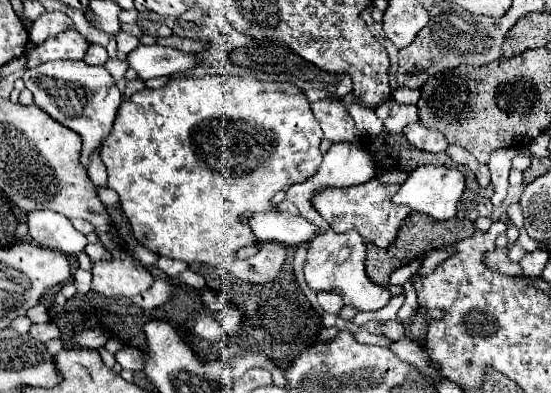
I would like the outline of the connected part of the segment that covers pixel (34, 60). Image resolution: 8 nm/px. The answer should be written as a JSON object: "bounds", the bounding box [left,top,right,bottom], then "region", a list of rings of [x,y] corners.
{"bounds":[27,29,91,67],"region":[[[75,29],[63,31],[57,37],[49,37],[47,43],[43,43],[41,47],[29,51],[27,67],[35,67],[35,65],[51,61],[51,59],[83,59],[89,45],[91,43],[79,31],[75,31]]]}

